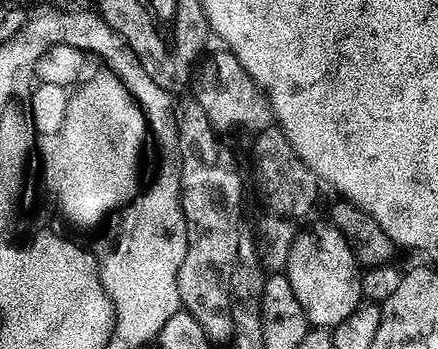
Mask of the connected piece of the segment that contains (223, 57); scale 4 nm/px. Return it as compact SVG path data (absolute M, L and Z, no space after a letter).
M221 49L210 57L211 55L201 64L196 84L199 87L199 106L217 132L226 133L230 129L246 127L257 133L271 128L275 122L272 105L264 96L263 90L253 83L252 77L241 67L237 57L227 49Z

